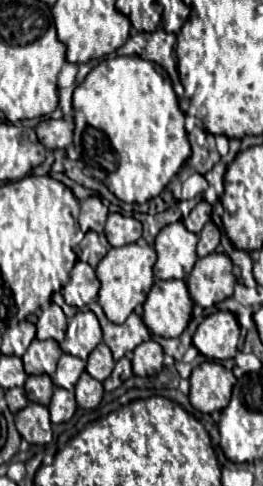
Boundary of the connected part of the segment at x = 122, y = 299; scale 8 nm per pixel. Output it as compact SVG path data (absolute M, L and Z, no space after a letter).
M127 244L121 248L111 248L107 256L97 266L97 278L101 282L99 298L105 316L113 320L115 324L123 324L127 316L135 310L135 306L143 304L147 298L147 292L153 284L153 264L157 260L157 254L151 246L139 246L139 244Z

